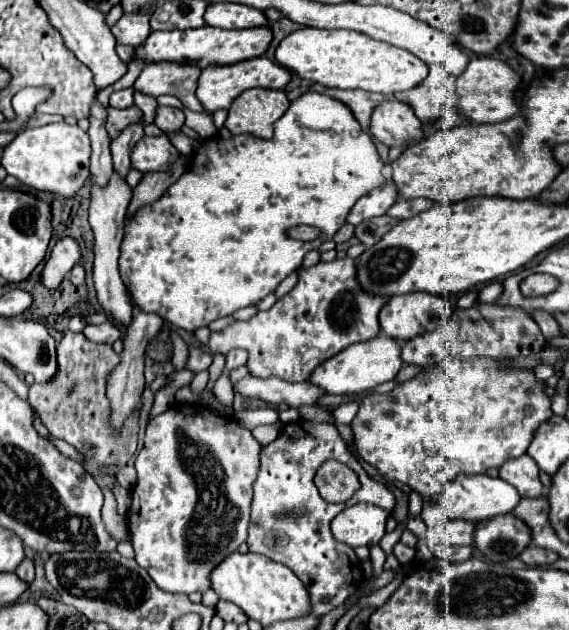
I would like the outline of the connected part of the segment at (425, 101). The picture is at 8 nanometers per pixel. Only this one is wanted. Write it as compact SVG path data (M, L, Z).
M427 65L429 67L429 75L425 77L425 81L421 81L421 85L405 91L405 93L395 93L395 99L407 103L413 107L415 115L423 121L423 123L433 123L443 119L445 127L453 127L453 125L463 125L465 121L455 113L455 79L449 77L449 73L445 73L443 65Z

